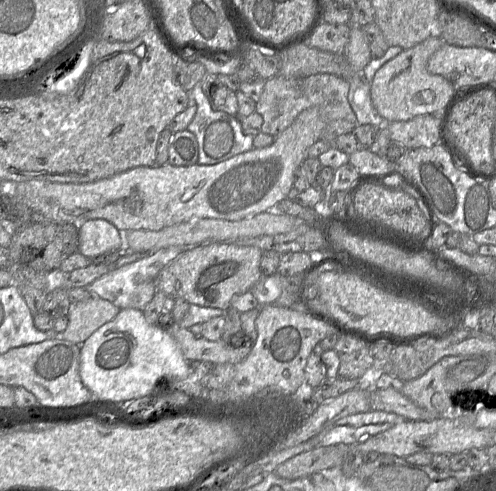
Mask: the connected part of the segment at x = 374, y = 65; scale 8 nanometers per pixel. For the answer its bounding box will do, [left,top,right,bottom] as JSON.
[348,46,403,127]

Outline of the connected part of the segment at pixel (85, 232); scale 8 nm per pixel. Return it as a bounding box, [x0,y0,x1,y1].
[78,219,122,258]

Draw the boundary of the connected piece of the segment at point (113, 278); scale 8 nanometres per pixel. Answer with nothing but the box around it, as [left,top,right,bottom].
[86,246,190,311]

